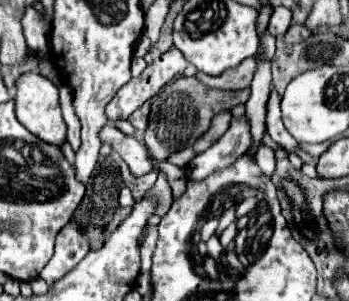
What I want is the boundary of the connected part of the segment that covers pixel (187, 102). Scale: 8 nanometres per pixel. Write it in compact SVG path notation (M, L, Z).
M180 77L172 83L168 83L160 93L158 99L152 103L152 111L150 111L150 101L146 101L140 109L136 109L128 121L134 125L134 129L138 133L144 133L144 143L152 155L154 161L166 161L172 153L192 147L194 141L198 137L202 137L212 123L212 117L220 111L230 111L232 107L246 103L250 97L250 89L244 91L218 91L218 89L210 89L204 83L200 83L196 77Z

